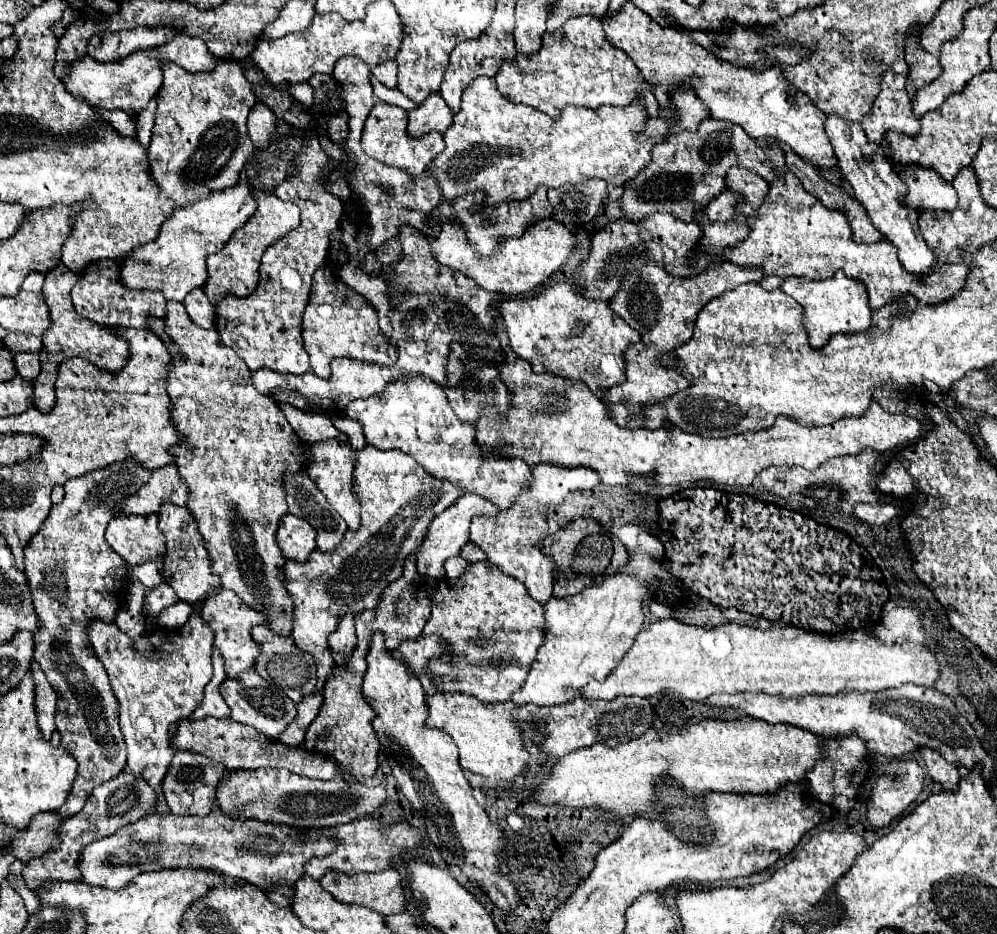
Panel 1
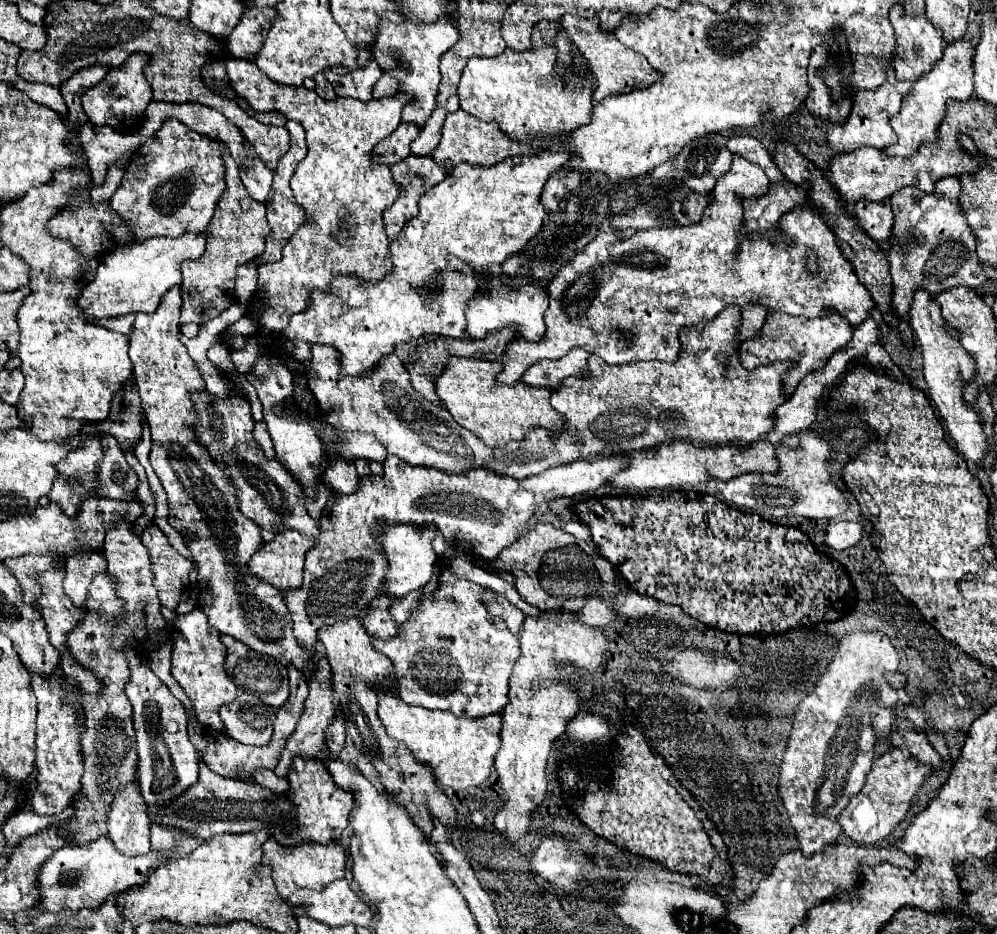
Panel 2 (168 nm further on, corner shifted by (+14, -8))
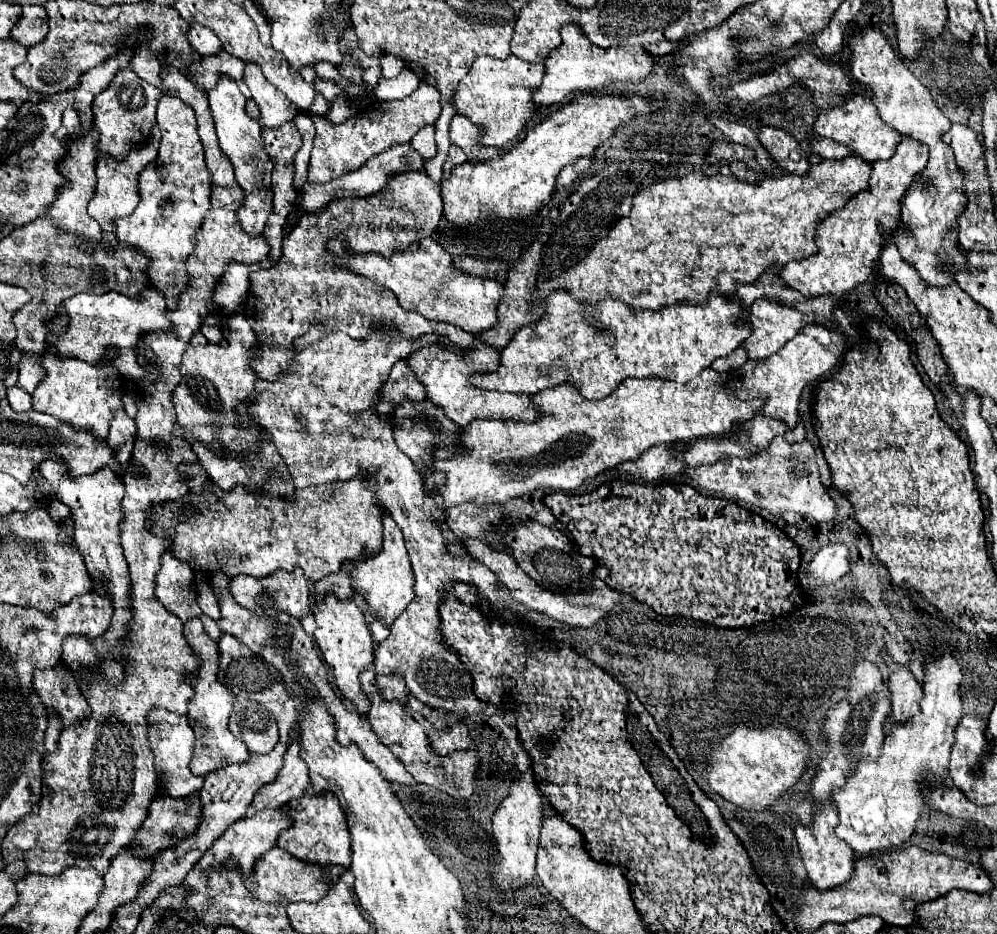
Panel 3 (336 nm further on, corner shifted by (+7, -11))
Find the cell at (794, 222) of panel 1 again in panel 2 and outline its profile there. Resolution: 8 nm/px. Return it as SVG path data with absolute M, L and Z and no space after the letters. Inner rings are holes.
M734 156L730 170L718 178L712 190L712 202L708 202L704 216L700 222L690 226L676 226L676 228L648 228L640 230L634 236L620 240L620 236L604 228L590 240L582 250L578 250L554 276L548 284L550 292L550 306L546 314L548 332L546 338L540 342L524 342L520 338L508 344L508 350L502 358L504 370L498 374L498 380L504 384L518 382L522 374L538 360L556 360L568 354L570 348L580 346L592 354L600 354L604 362L636 362L636 360L676 360L680 352L678 330L682 326L694 326L702 320L712 320L722 306L730 306L736 302L738 306L746 308L752 302L762 302L768 310L782 310L786 314L802 314L808 318L816 318L824 314L824 308L838 310L852 326L858 326L868 318L868 314L876 308L872 294L860 284L852 264L840 254L832 230L822 222L822 218L812 212L810 208L796 206L792 212L784 214L778 222L780 240L790 244L790 248L778 248L772 240L764 238L758 232L742 234L744 216L742 216L742 202L752 198L762 198L770 190L770 180L760 170L760 166ZM806 252L816 252L816 270L812 272L806 262ZM616 328L624 328L634 332L632 340L624 340L616 334Z

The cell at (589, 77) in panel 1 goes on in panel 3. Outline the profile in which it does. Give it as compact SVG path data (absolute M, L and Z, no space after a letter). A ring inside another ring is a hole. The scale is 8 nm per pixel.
M511 55L507 59L495 57L477 57L469 73L459 81L453 93L453 107L457 115L465 115L473 125L483 129L481 145L483 147L505 147L517 139L535 113L533 91L541 85L543 63L519 61Z

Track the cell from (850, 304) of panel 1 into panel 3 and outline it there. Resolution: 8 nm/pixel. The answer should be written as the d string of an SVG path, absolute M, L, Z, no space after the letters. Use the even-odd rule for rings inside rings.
M819 323L807 325L797 333L787 345L783 345L777 353L763 361L747 361L739 371L733 385L733 395L739 399L763 399L765 405L759 409L759 415L773 417L783 421L789 429L795 429L799 415L797 415L797 403L799 393L809 383L817 381L821 375L829 373L833 365L839 361L845 347L845 339L841 333L833 333L825 329Z

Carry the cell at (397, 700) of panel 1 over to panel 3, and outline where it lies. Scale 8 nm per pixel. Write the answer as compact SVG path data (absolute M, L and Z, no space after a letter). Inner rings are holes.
M327 593L327 597L323 597L323 601L313 607L313 617L317 623L317 629L313 633L315 643L319 645L325 663L331 667L339 691L351 703L355 703L361 717L367 719L367 697L363 697L363 691L359 689L359 673L373 665L373 641L363 613L353 599L339 599L333 593Z

